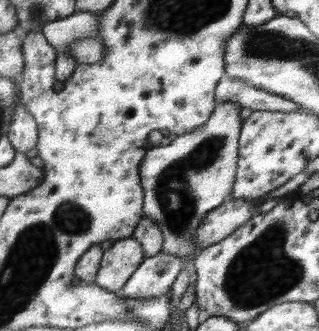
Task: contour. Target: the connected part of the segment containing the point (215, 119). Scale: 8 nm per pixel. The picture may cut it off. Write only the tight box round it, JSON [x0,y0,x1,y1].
[139,100,240,256]

